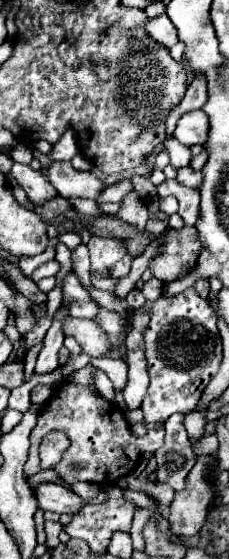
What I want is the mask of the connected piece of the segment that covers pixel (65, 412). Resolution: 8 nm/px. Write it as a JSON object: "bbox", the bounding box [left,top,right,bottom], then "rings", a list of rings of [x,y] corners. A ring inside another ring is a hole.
{"bbox":[24,382,164,484],"rings":[[[68,382],[60,384],[60,388],[56,390],[56,394],[52,396],[50,402],[44,404],[38,424],[34,426],[32,434],[30,434],[30,452],[28,452],[28,460],[24,464],[24,474],[32,476],[38,472],[38,446],[42,442],[42,438],[52,432],[52,430],[60,430],[68,436],[70,440],[70,448],[64,452],[60,464],[56,466],[56,472],[68,482],[96,482],[96,484],[114,484],[118,478],[126,476],[128,472],[134,470],[136,462],[138,462],[138,452],[156,452],[162,444],[164,444],[164,428],[150,428],[146,436],[142,438],[134,438],[130,432],[130,426],[126,422],[126,416],[122,414],[122,410],[104,400],[98,394],[90,394],[86,386],[72,386]]]}

